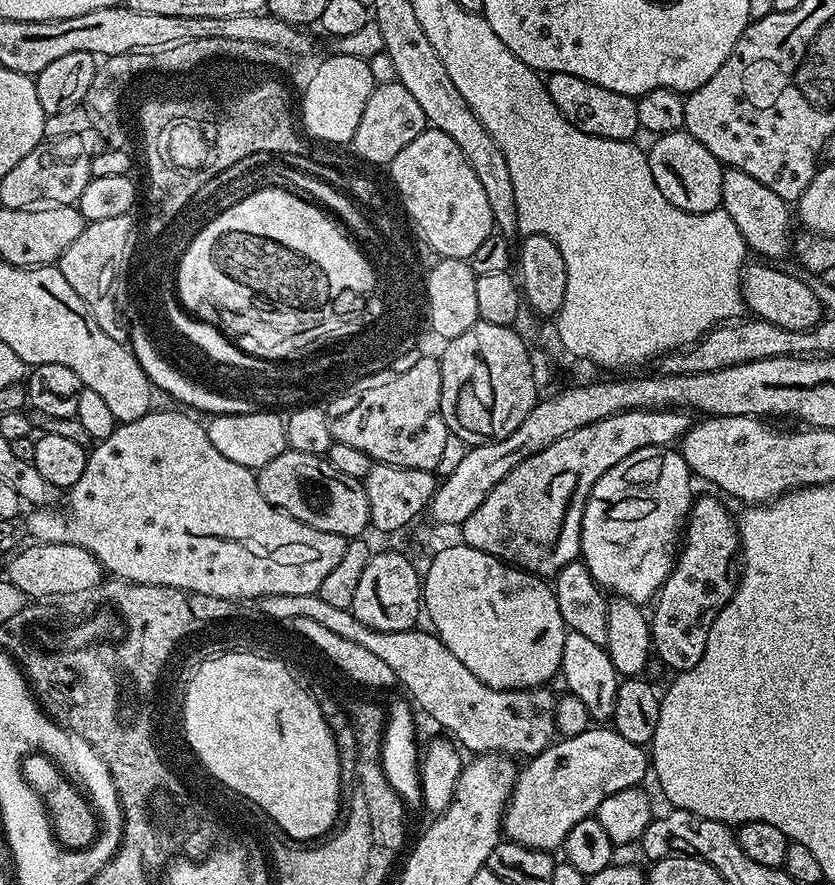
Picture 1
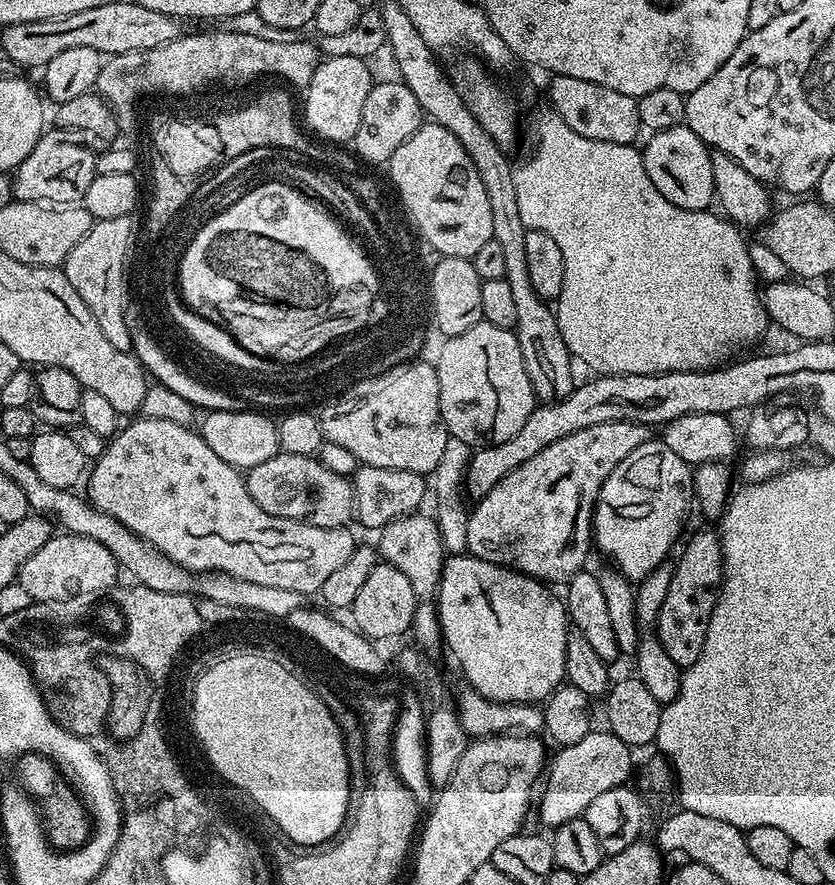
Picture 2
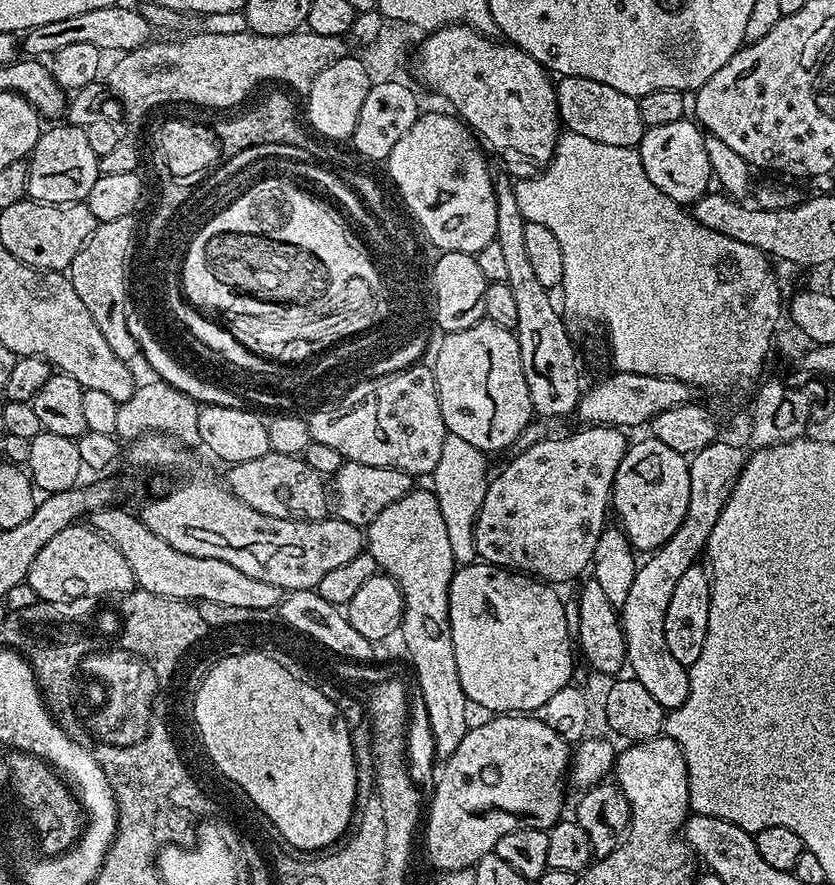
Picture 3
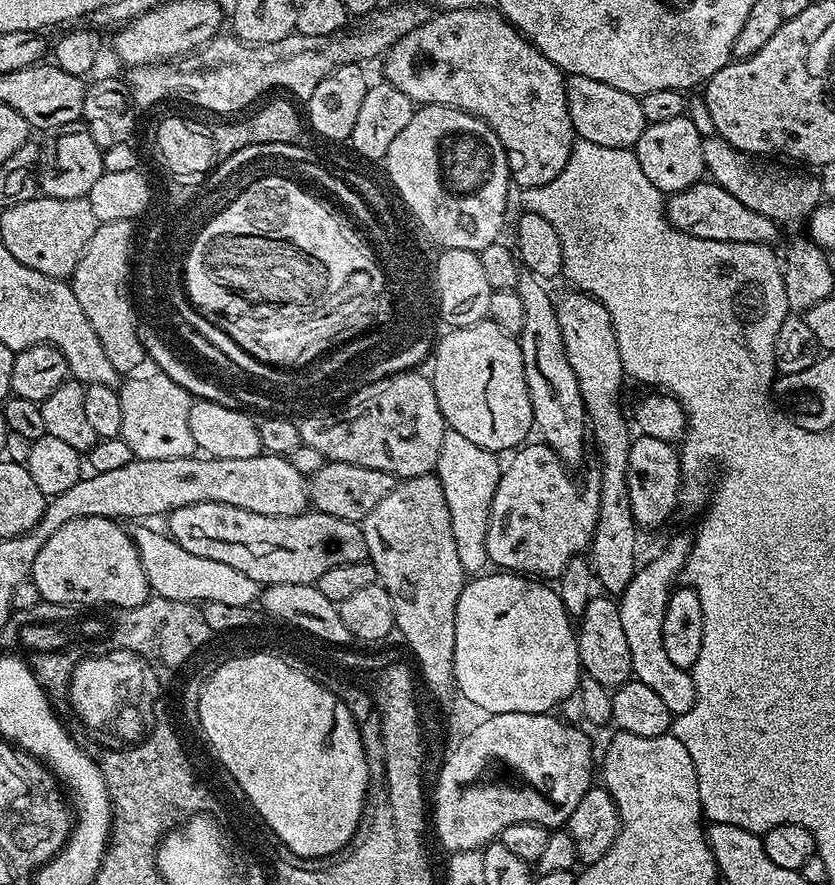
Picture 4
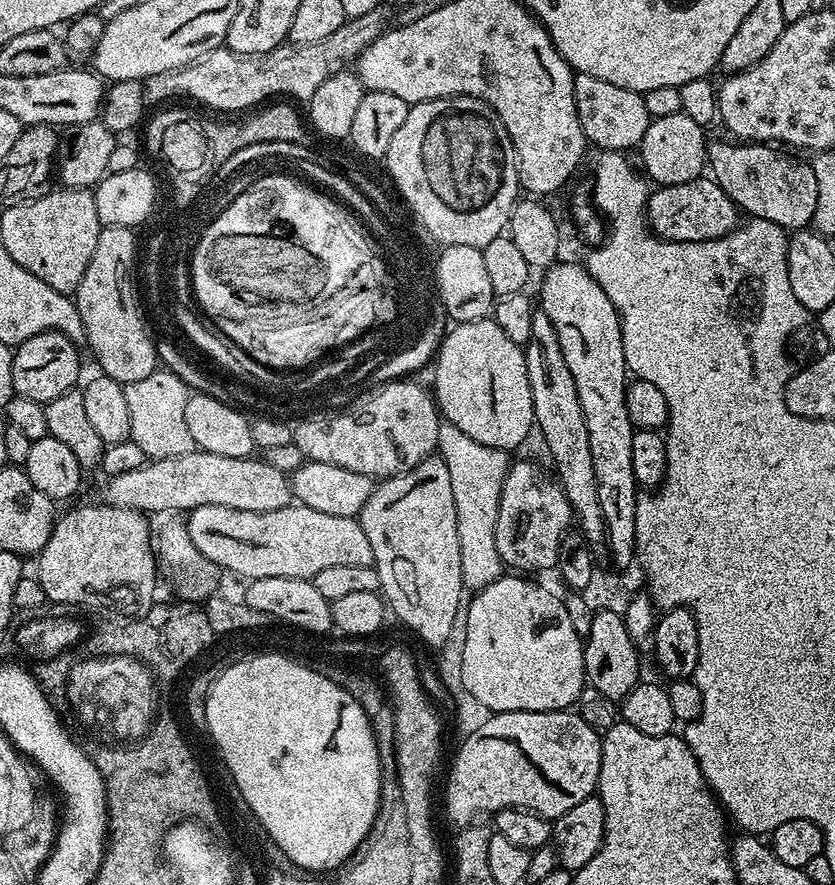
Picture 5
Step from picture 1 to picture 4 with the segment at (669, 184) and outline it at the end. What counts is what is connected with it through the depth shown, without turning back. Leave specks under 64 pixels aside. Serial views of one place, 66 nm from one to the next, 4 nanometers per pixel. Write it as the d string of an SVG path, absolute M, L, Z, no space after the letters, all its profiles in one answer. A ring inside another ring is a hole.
M687 115L679 116L670 122L658 122L647 125L638 138L635 154L638 166L642 166L646 178L658 186L658 190L665 194L681 192L690 186L701 183L706 169L703 162L702 144L704 137L694 126L694 122ZM702 175L702 176L700 176Z

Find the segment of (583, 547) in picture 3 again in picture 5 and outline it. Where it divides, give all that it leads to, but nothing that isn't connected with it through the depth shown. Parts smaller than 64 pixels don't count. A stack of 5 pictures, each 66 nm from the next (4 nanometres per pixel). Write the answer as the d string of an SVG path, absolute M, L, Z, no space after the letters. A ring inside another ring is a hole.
M520 460L511 465L504 479L498 518L496 519L496 549L501 565L524 574L544 572L557 567L559 544L573 527L572 507L559 483L536 464Z

